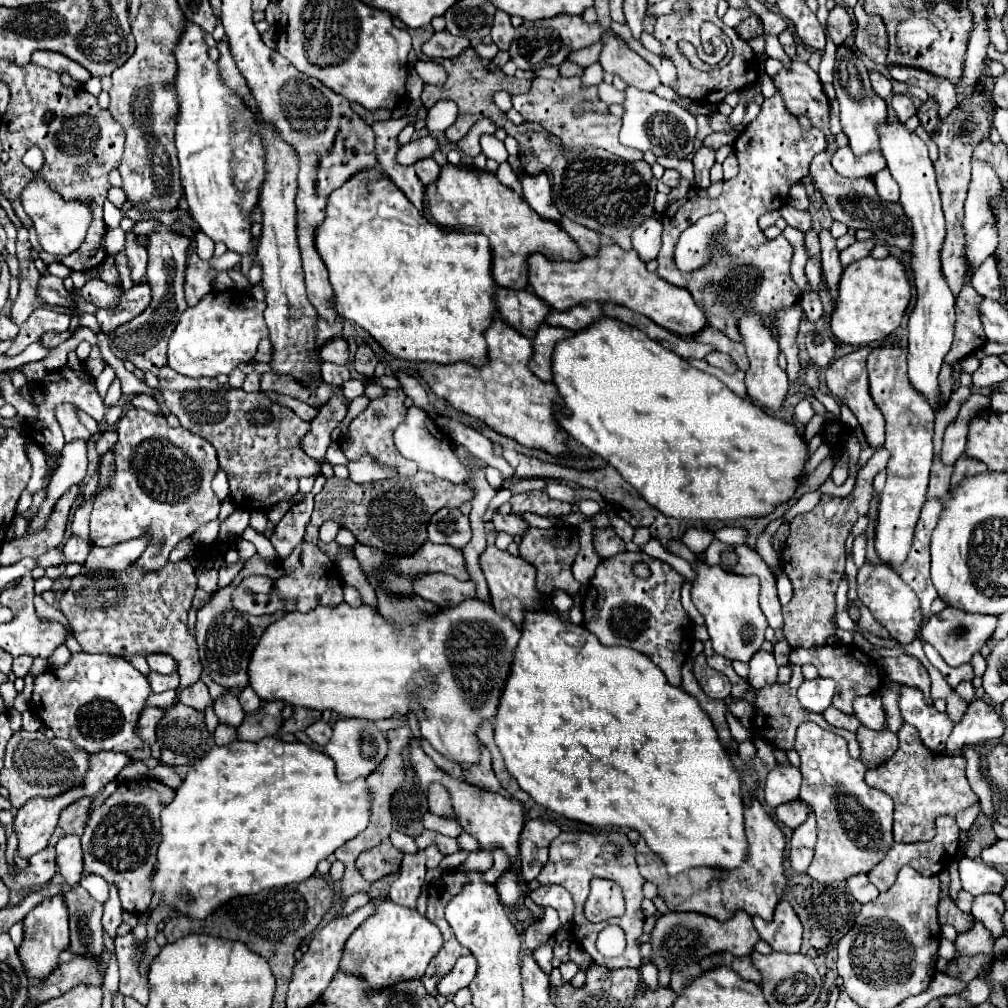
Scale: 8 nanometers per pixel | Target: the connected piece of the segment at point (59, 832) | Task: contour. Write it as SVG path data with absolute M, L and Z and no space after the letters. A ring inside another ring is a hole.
M80 798L74 804L70 804L68 808L62 810L58 828L52 834L52 838L50 838L50 846L54 846L60 838L64 838L68 834L82 836L84 826L86 826L86 820L88 820L88 808L90 808L90 804L92 804L90 798Z

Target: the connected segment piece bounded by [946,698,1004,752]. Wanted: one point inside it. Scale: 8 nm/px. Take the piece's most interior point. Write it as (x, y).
(981, 722)

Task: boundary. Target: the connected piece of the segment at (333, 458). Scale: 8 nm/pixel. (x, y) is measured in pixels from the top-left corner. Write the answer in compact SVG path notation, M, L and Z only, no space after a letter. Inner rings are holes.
M330 444L330 448L328 448L328 452L326 452L326 456L324 456L324 462L326 464L330 464L330 466L338 466L338 464L344 464L346 466L346 462L348 460L344 460L344 456L342 456L344 452L340 450L340 446L338 444Z

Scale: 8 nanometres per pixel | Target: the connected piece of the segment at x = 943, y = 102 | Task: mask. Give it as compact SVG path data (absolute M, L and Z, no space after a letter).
M890 66L888 70L894 80L924 88L928 96L938 102L940 118L948 118L952 110L958 108L960 102L956 98L956 90L950 82L944 82L944 78L936 78L934 74L924 74L924 70L904 70L904 66Z

